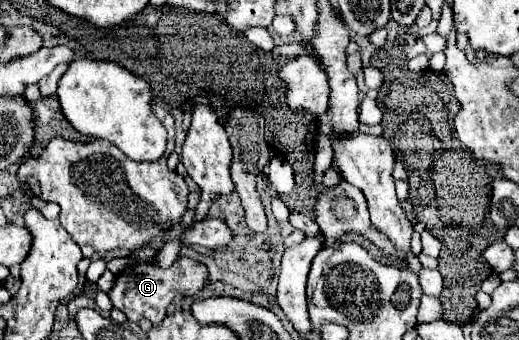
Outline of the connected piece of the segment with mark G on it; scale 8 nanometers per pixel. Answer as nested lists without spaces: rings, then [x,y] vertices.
[[[187,256],[177,258],[169,270],[163,270],[161,266],[157,266],[157,262],[135,262],[135,264],[127,264],[125,270],[115,276],[115,284],[107,292],[107,296],[111,298],[113,308],[127,314],[129,322],[139,322],[147,318],[153,324],[161,324],[167,306],[177,294],[193,296],[201,292],[207,286],[207,282],[209,282],[209,268]]]

